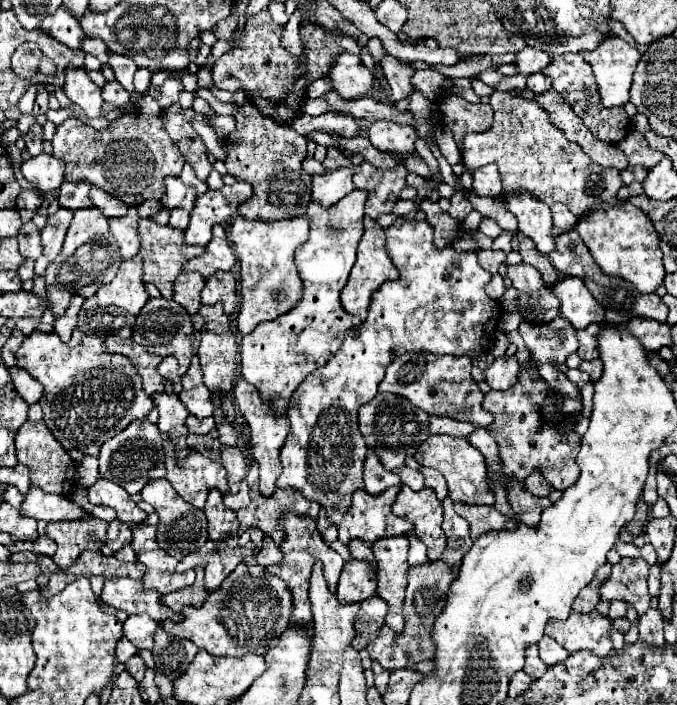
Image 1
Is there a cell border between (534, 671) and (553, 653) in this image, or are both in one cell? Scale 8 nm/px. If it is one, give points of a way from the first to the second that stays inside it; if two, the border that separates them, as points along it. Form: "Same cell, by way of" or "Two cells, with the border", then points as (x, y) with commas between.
Two cells, with the border (537, 644), (539, 648), (540, 658), (549, 667)

